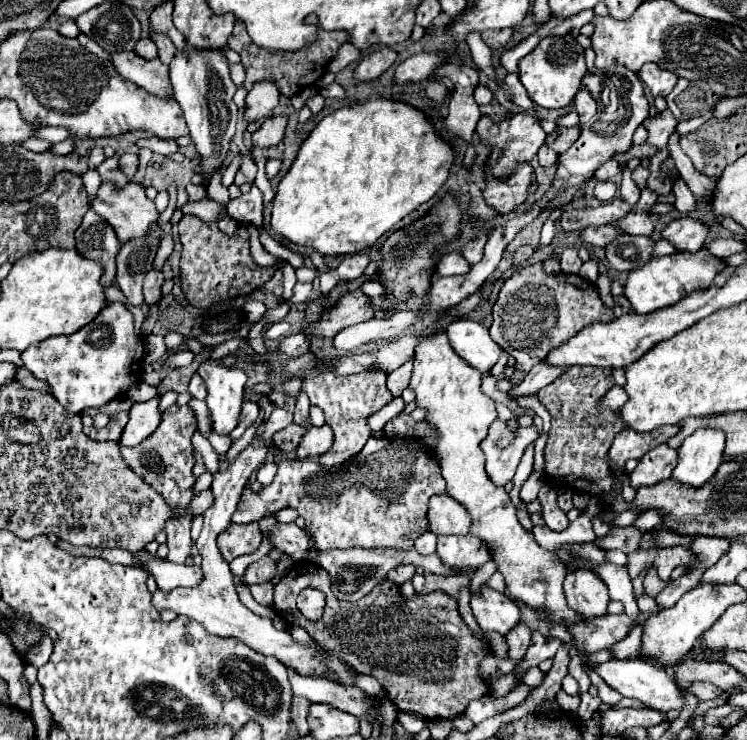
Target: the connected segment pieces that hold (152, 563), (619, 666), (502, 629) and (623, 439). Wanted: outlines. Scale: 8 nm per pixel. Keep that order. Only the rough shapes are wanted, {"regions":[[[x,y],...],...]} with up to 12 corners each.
{"regions":[[[147,550],[133,552],[161,590],[199,586],[199,566],[173,564]],[[609,660],[599,676],[621,696],[683,712],[679,684],[645,660]],[[481,586],[471,610],[483,632],[507,636],[521,622],[519,606]],[[677,426],[653,432],[623,430],[609,448],[609,468],[623,474],[629,458],[641,458],[677,432]]]}

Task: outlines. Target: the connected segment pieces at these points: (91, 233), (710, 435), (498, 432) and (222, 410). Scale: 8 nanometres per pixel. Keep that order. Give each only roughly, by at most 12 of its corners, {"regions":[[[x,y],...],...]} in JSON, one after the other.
{"regions":[[[89,210],[75,250],[103,264],[101,284],[115,282],[121,248],[113,228]],[[697,430],[671,480],[701,488],[719,468],[725,436]],[[495,420],[481,442],[485,470],[495,484],[507,484],[535,428],[511,430]],[[201,360],[197,374],[213,430],[229,434],[239,420],[247,374]]]}

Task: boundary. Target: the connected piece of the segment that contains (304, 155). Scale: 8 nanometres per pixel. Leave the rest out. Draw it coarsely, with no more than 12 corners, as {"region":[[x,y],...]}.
{"region":[[419,110],[325,116],[273,200],[277,238],[345,256],[445,182]]}

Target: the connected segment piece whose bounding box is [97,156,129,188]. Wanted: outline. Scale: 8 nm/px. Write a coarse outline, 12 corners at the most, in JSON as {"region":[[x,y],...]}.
{"region":[[117,156],[97,168],[103,182],[113,182],[119,188],[129,182],[117,168]]}

